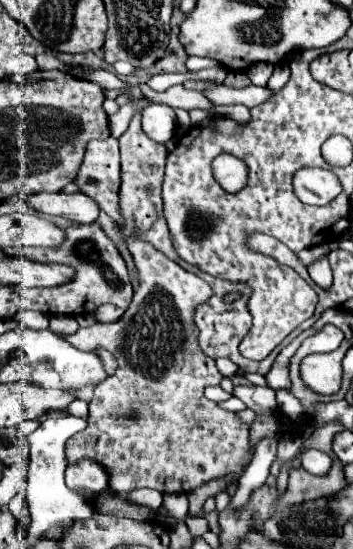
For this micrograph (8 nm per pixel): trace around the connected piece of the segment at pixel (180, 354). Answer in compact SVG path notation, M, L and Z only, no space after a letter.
M128 237L128 249L140 271L140 287L124 315L114 323L96 323L66 337L82 351L96 351L100 347L110 351L118 361L116 373L94 389L86 429L66 441L66 459L70 465L80 459L100 461L108 473L108 487L118 495L128 495L138 487L152 487L162 493L190 493L202 483L228 473L238 473L250 463L250 425L242 423L232 411L220 409L204 395L204 387L222 381L216 361L206 357L198 347L198 333L192 319L194 307L212 295L208 283L138 237Z

